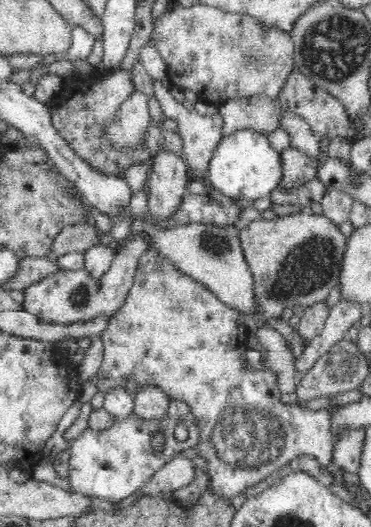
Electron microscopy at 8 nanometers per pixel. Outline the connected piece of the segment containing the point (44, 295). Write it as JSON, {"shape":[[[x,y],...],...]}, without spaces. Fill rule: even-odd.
{"shape":[[[130,235],[125,245],[117,250],[108,271],[100,276],[92,276],[79,270],[58,270],[22,291],[23,310],[44,322],[63,326],[90,322],[96,318],[110,319],[124,307],[134,281],[138,257],[148,248],[149,245],[142,236]]]}

